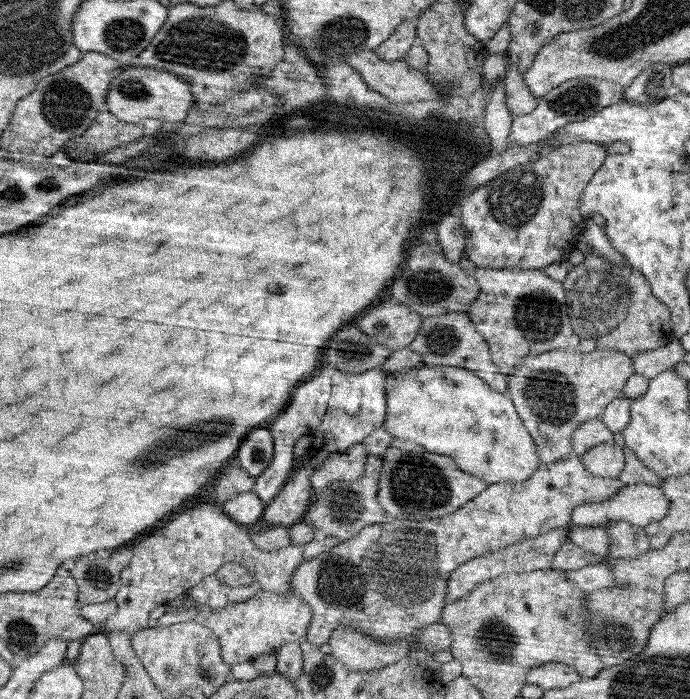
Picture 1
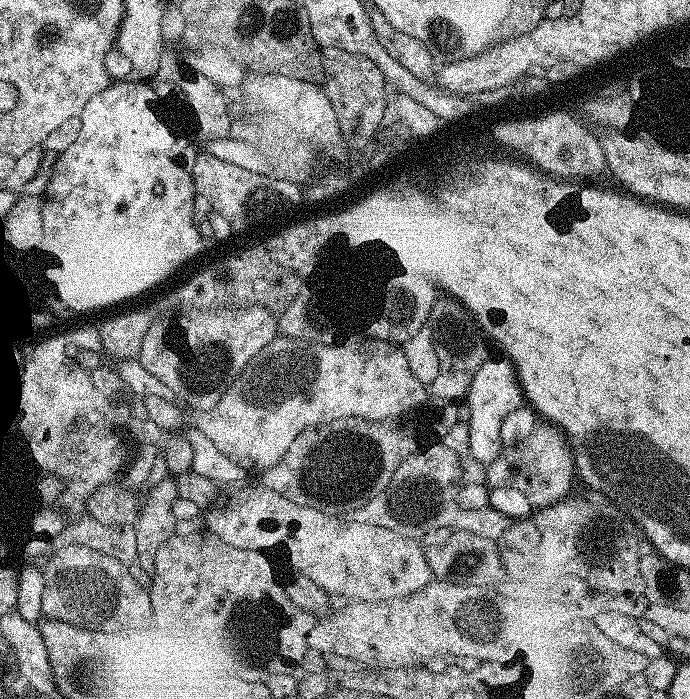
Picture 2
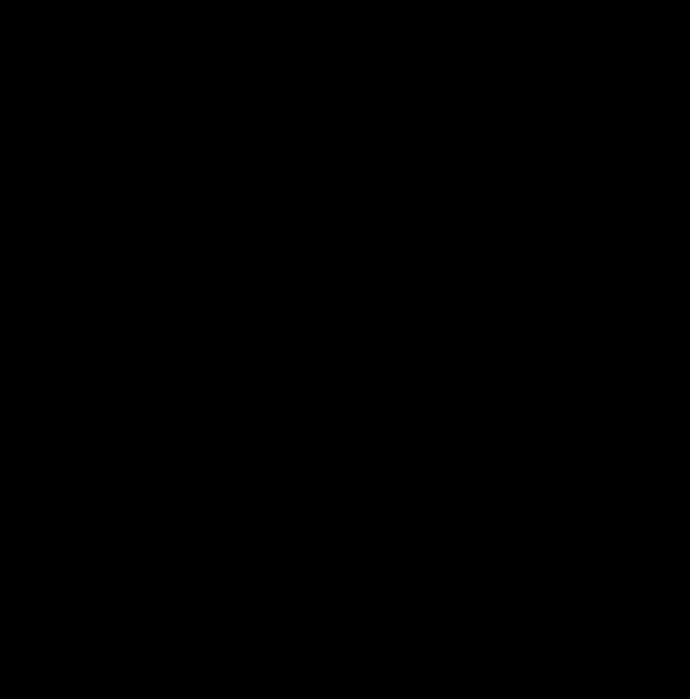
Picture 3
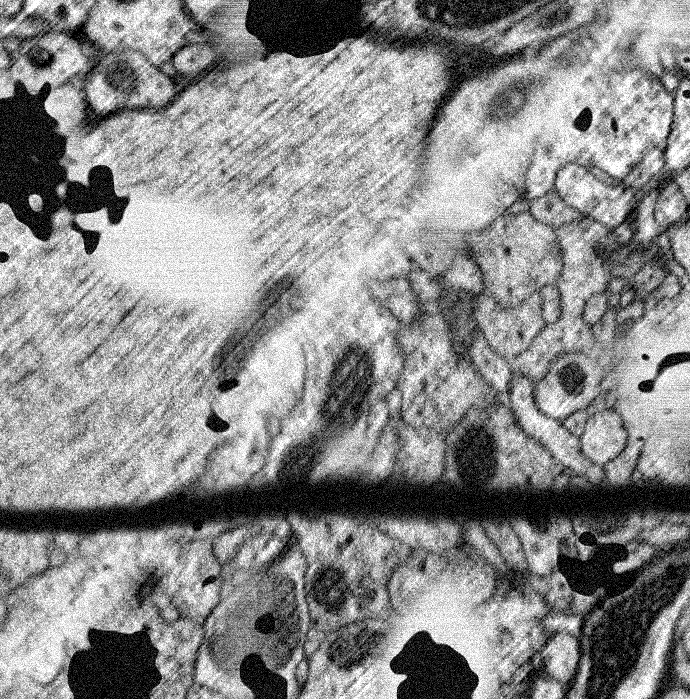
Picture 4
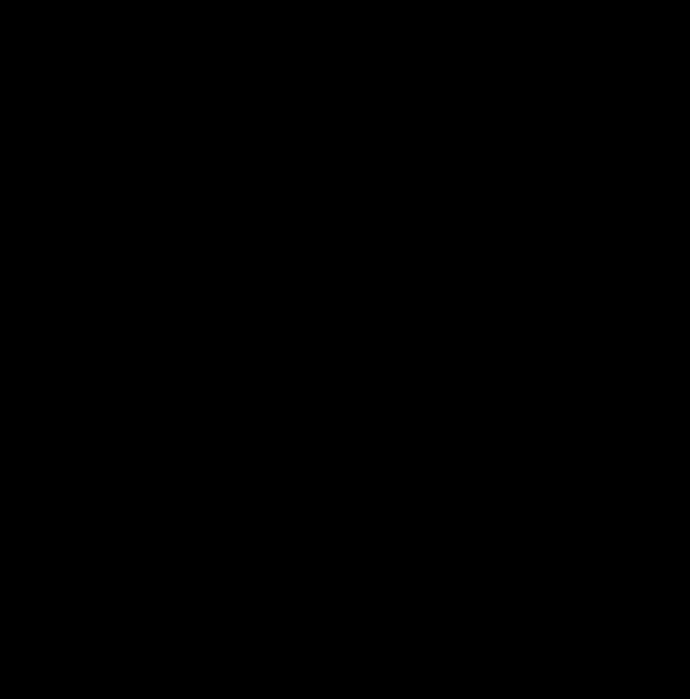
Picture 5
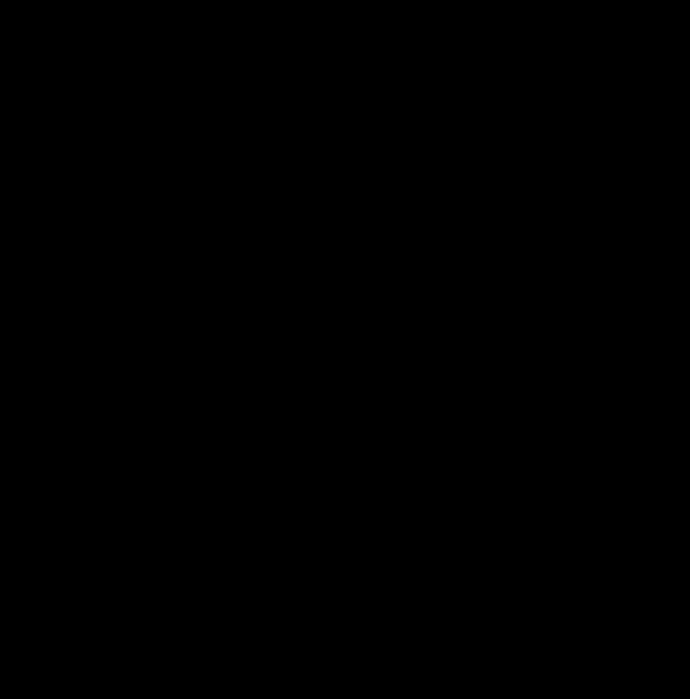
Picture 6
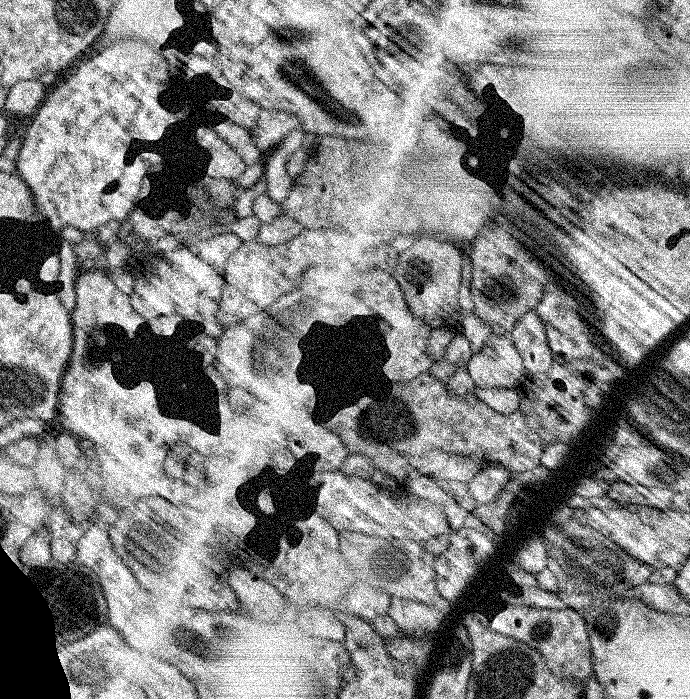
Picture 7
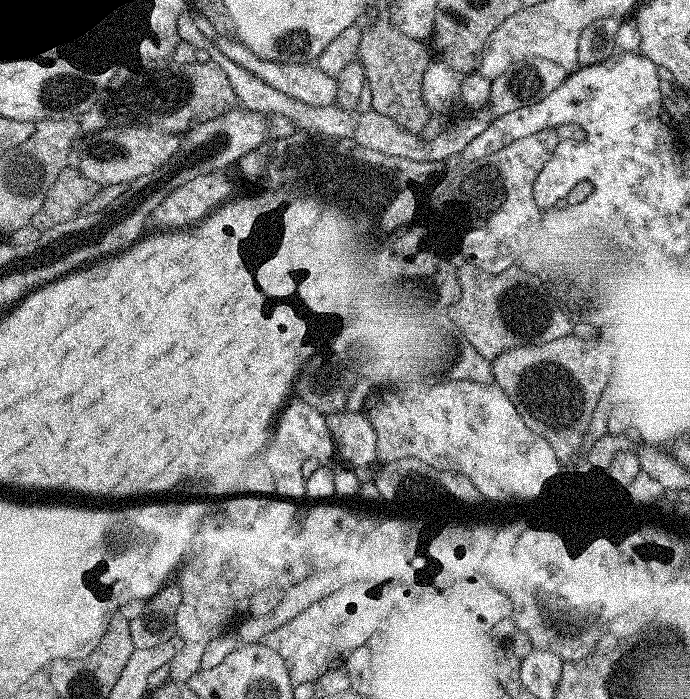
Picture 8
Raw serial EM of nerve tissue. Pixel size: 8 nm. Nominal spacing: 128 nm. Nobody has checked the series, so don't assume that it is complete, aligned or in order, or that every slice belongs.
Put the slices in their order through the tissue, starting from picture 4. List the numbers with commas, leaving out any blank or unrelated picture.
4, 1, 8, 2, 7

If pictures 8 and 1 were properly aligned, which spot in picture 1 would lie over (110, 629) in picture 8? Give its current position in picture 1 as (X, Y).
(52, 579)

